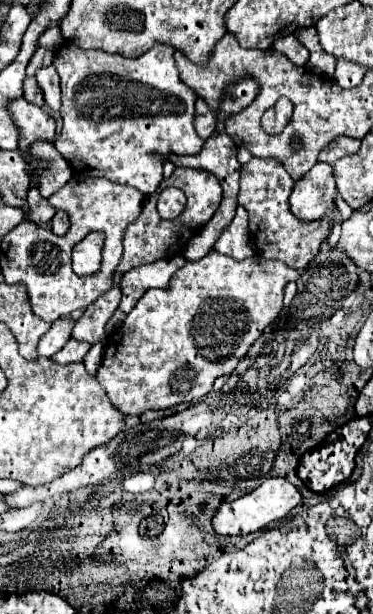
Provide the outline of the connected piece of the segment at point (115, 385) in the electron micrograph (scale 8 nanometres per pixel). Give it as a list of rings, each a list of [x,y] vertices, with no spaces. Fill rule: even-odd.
[[[210,251],[204,259],[196,261],[196,263],[186,263],[172,279],[170,279],[170,287],[168,289],[158,289],[158,291],[148,291],[140,301],[138,305],[128,313],[128,317],[124,319],[122,327],[112,333],[106,341],[106,349],[104,349],[104,359],[98,367],[98,373],[96,373],[96,379],[100,381],[100,385],[106,389],[110,401],[126,415],[140,415],[142,411],[148,411],[148,409],[168,409],[168,407],[174,407],[174,405],[180,405],[180,403],[192,403],[204,395],[208,395],[208,391],[212,389],[214,381],[220,377],[220,375],[230,375],[238,361],[246,355],[246,351],[250,349],[250,345],[264,333],[264,329],[276,321],[276,317],[280,315],[282,311],[282,293],[284,293],[284,287],[286,283],[290,281],[296,281],[300,279],[302,271],[296,271],[296,269],[290,269],[286,263],[282,261],[268,261],[260,255],[254,255],[254,257],[248,257],[248,259],[242,259],[242,261],[236,261],[228,255],[222,255],[222,253],[216,253],[216,251]]]

